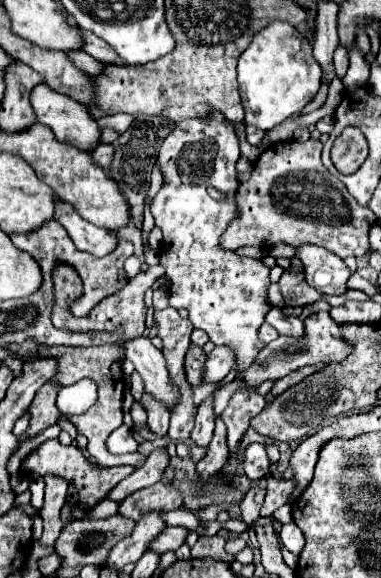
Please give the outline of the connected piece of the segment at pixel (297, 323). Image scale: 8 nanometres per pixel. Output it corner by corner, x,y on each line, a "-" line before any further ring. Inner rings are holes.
279,307
271,309
271,313
265,317
265,321
271,323
281,335
289,335
289,337
303,337
305,335
303,321
297,319
297,317
293,317
293,315
285,317

